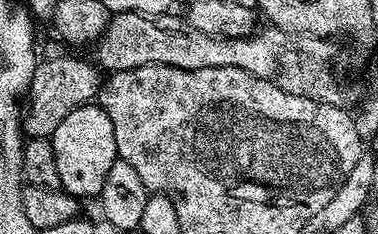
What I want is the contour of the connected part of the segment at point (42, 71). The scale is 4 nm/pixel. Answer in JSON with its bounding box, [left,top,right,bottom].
[24,57,100,138]

